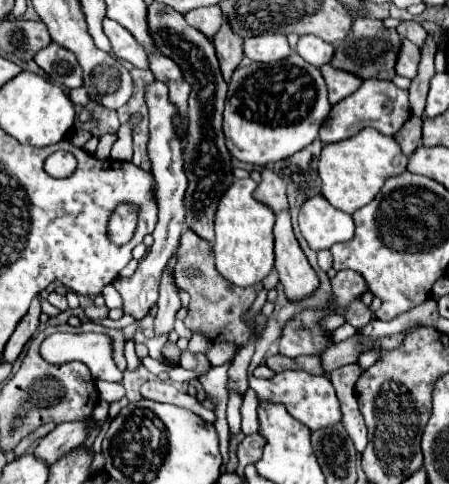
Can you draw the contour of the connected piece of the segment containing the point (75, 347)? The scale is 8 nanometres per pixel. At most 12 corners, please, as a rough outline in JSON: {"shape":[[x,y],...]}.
{"shape":[[53,333],[41,355],[53,364],[81,361],[95,379],[123,373],[105,333]]}

